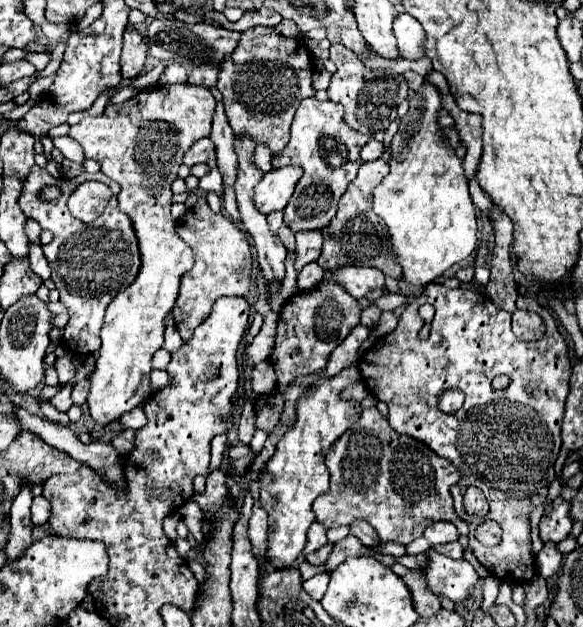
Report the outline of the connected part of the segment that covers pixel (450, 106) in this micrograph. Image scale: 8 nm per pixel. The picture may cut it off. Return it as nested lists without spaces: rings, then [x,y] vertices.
[[[433,71],[425,79],[435,83],[435,87],[441,91],[441,97],[443,97],[443,109],[449,111],[449,115],[455,119],[455,127],[459,129],[459,137],[467,147],[467,155],[463,159],[465,177],[467,177],[467,181],[471,181],[477,171],[477,165],[481,159],[481,147],[483,147],[483,143],[481,143],[481,117],[457,109],[457,103],[453,101],[453,95],[449,93],[449,85],[445,85],[445,77],[441,77],[441,73]]]

